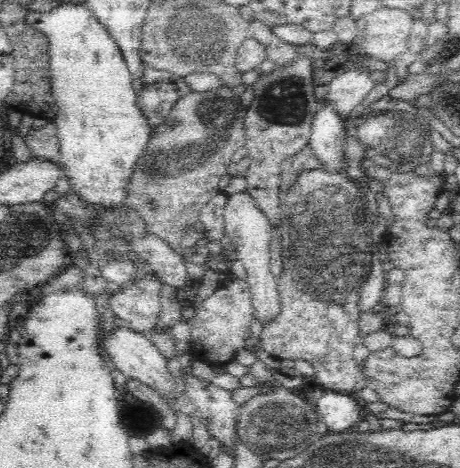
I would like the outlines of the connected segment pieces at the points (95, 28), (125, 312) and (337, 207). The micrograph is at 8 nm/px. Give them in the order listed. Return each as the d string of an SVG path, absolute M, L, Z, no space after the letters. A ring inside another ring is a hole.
M85 1L59 4L46 14L29 15L28 23L40 31L49 44L49 74L54 97L60 153L57 157L64 165L64 176L71 180L71 192L92 204L105 204L110 208L123 205L125 184L133 166L147 148L153 129L148 117L139 106L139 94L134 90L134 78L126 59L110 36L110 31L92 15Z
M145 274L141 281L132 285L131 281L124 284L128 287L120 294L110 296L112 312L128 326L132 332L148 337L156 329L160 318L161 302L159 290L162 281L157 276Z
M310 169L299 172L294 184L288 189L286 199L283 201L283 220L280 222L280 229L277 233L282 243L283 258L282 276L277 279L278 291L282 295L282 312L280 312L280 316L278 316L276 322L266 324L267 328L266 330L263 328L261 335L261 346L263 346L262 349L264 351L281 360L306 360L310 362L314 369L312 379L316 382L316 385L320 385L325 392L345 393L349 395L357 395L360 390L364 390L367 387L366 375L362 373L361 368L354 361L353 352L361 337L359 334L359 318L361 314L357 305L359 299L358 293L360 285L366 280L366 276L368 276L372 257L378 250L376 243L371 238L371 215L367 209L366 201L363 200L364 194L362 194L362 188L360 183L350 178L350 175L346 174L344 170Z

